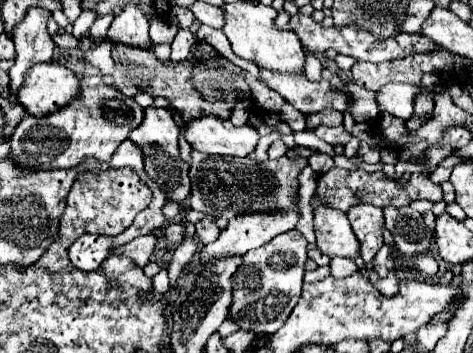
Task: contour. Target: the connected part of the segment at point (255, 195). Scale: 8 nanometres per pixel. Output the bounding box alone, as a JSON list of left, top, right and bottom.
[190,150,308,218]

